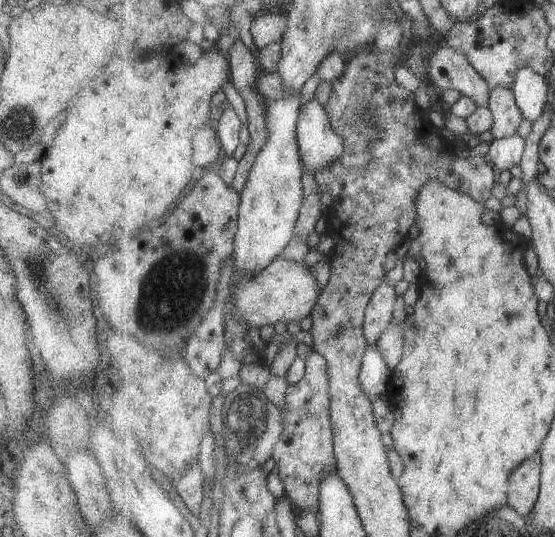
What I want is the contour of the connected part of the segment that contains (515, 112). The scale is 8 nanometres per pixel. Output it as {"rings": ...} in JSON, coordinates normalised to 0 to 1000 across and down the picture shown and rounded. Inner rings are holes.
{"rings":[[[912,158],[888,164],[879,197],[890,214],[883,246],[892,259],[919,257],[932,250],[935,233],[942,229],[944,214],[930,190],[926,169]]]}

